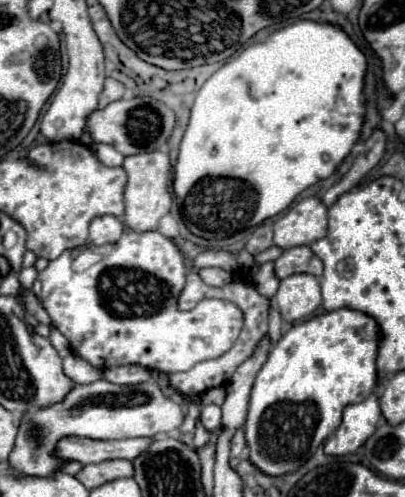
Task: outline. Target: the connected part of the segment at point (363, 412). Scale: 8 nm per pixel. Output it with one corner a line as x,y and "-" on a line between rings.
372,393
362,403
348,405
342,413
340,427
326,439
326,455
350,455
354,453
374,431
380,419
378,395

